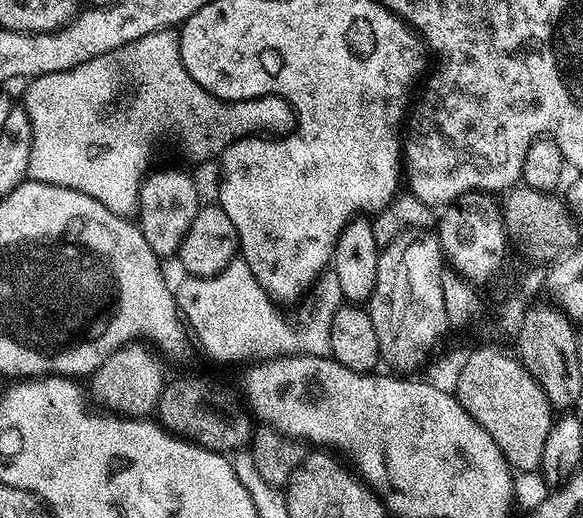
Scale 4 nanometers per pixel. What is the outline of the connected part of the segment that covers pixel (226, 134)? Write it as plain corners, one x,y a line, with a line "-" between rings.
170,29
157,31
148,37
140,37
128,45
116,49
112,53
104,53
92,61
84,61
84,65
76,65
72,69
61,71
60,73
48,73
47,75
37,76
29,80
27,87
30,88
26,91
24,106
26,115
30,118
30,128
32,129
29,178
35,183
51,183
52,185
67,187
68,189
76,189
80,193
84,193
88,197
100,201
100,205
104,205
112,213
123,217
133,216
135,212
137,212
138,191
141,190
142,182
151,170
150,158
154,155
154,142
156,142
157,139
175,139
176,142
182,143
182,147
186,150
188,158
206,159
210,155
210,151
206,147
212,146
214,139
222,139
221,142
223,144
228,144
234,142
235,139
254,137
259,133
273,133
275,136
281,137
287,133
293,132
296,127
296,116
293,107
278,95
260,95
256,99
236,99
226,102
223,102
223,100
218,99
214,95
209,95
207,91
191,77
188,73
188,69
184,69
184,61
180,57
178,36

